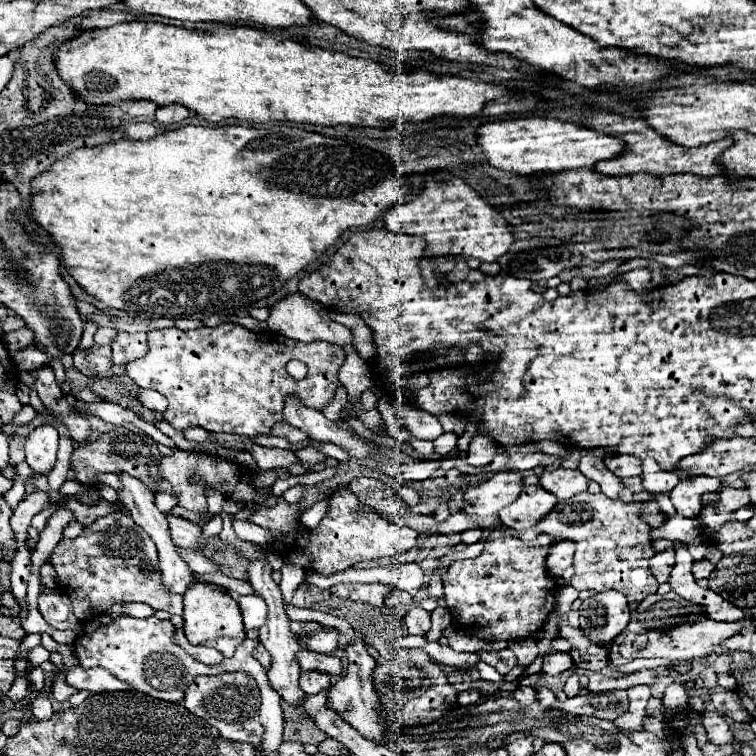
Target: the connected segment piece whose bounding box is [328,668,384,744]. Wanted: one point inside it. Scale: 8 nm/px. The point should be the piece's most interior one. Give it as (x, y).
(354, 699)

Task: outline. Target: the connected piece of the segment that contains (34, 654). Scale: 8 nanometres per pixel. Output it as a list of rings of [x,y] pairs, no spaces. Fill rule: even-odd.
[[[38,645],[30,651],[28,659],[31,662],[34,662],[36,666],[40,666],[43,662],[50,659],[50,652],[46,650],[42,645]]]

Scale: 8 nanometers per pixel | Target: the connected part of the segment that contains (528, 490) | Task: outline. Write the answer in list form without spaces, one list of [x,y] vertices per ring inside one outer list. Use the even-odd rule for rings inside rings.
[[[526,486],[518,500],[514,500],[510,506],[502,508],[498,512],[498,518],[514,530],[528,530],[532,528],[540,518],[544,518],[554,506],[558,504],[558,498],[554,494],[542,490],[542,486]]]

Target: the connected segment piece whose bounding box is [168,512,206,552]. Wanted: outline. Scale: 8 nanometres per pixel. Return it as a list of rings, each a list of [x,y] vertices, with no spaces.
[[[168,512],[168,524],[172,532],[172,540],[176,546],[192,550],[192,552],[206,552],[206,546],[198,546],[202,538],[202,528],[198,524],[192,524],[188,520],[182,520]]]

